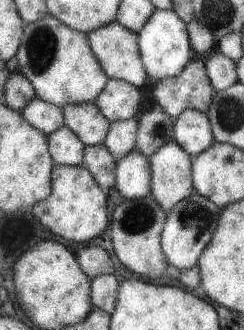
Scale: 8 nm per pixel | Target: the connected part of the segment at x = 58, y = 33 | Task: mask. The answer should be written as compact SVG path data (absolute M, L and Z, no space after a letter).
M56 16L26 23L23 45L16 54L18 72L34 87L37 98L60 108L72 104L93 103L110 82L106 70L91 51L87 35L60 23Z

